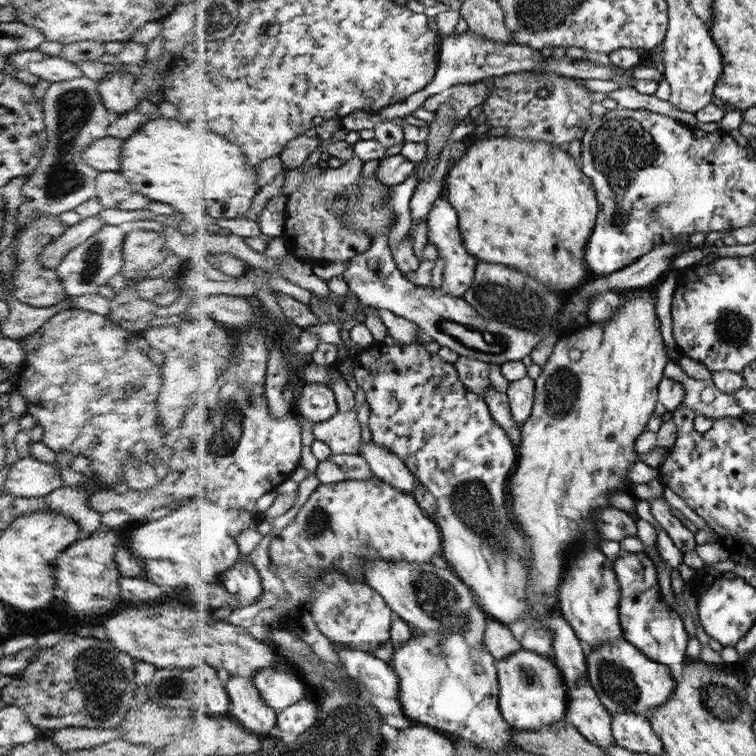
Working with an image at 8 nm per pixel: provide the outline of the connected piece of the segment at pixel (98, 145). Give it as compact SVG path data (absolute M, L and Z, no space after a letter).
M106 135L88 143L88 146L84 147L81 160L99 172L107 170L120 172L122 166L119 157L122 145L124 145L122 138Z

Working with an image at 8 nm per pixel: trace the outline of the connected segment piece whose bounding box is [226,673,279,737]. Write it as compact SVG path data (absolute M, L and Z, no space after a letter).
M256 673L250 677L226 676L227 689L232 697L228 715L234 716L251 731L269 737L270 730L279 726L279 712L268 705L263 692L256 687L256 676Z

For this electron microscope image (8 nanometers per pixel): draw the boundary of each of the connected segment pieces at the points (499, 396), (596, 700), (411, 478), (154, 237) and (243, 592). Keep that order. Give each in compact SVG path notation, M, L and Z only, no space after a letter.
M490 387L482 394L482 397L491 410L491 417L507 431L516 446L520 446L523 442L522 428L517 424L514 414L511 412L510 397L507 393Z
M584 679L582 683L578 683L576 687L568 689L570 692L570 706L568 707L567 722L576 727L582 736L586 737L588 741L608 750L608 747L615 746L616 740L614 734L611 732L612 715L608 709L604 707L603 701L600 700L599 693L592 687L589 680Z
M373 439L370 444L362 441L360 455L370 461L375 477L392 484L402 492L416 495L420 480L400 455Z
M134 229L125 234L122 254L124 264L120 273L130 284L138 276L144 276L148 270L168 259L168 247L163 233Z
M243 555L238 564L224 574L222 582L240 601L237 610L253 605L260 601L265 594L264 586L262 586L262 574L256 568L256 564L250 562L248 555Z

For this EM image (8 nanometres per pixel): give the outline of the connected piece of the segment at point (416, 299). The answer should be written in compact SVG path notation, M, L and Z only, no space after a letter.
M392 227L376 239L368 252L350 258L350 268L346 274L342 274L350 286L350 292L358 294L362 303L376 309L394 311L398 316L418 323L442 347L454 350L459 356L468 356L489 364L502 365L506 362L522 361L546 335L540 328L522 330L512 328L504 322L488 320L472 308L466 297L444 294L442 287L414 284L398 266L395 254L390 248L390 232Z

